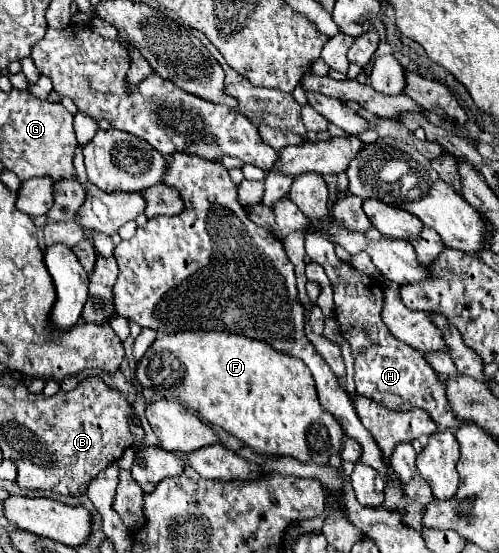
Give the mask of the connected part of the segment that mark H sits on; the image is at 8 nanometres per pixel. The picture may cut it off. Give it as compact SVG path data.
M311 232L305 236L305 250L313 262L319 262L335 292L335 320L339 324L341 336L349 342L353 358L355 358L355 386L357 394L365 396L389 410L411 410L421 408L425 410L431 420L439 428L459 428L463 420L459 420L447 402L445 394L445 380L429 366L425 356L411 348L409 344L397 340L381 320L381 306L383 306L383 288L381 282L361 274L351 264L341 262L335 256L333 244L321 236L319 232Z

